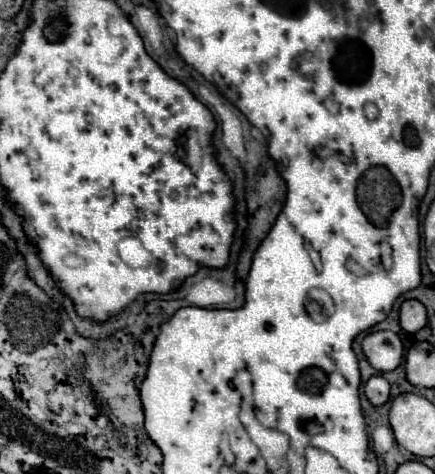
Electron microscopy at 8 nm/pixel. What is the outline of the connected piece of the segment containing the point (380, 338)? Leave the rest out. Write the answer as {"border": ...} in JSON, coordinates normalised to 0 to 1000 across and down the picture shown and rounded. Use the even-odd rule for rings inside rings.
{"border":[[[871,696],[853,700],[834,713],[834,747],[848,759],[848,768],[871,785],[908,781],[926,751],[926,726],[922,713],[908,700]]]}

